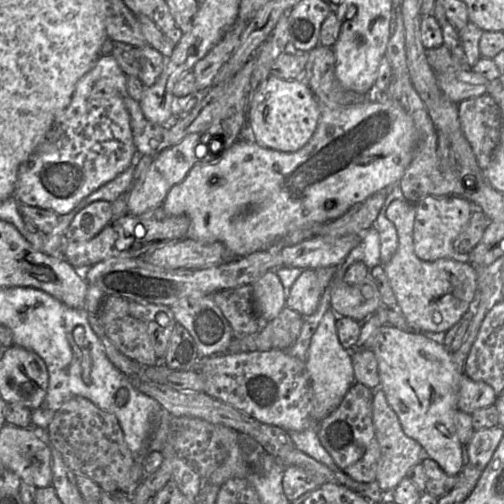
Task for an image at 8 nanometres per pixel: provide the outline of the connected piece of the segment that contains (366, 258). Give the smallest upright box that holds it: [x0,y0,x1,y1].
[335,226,380,280]

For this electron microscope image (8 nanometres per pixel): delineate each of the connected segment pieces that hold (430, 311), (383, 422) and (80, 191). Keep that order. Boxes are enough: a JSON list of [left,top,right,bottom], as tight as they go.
[[383,198,477,335],[372,389,424,493],[14,51,136,215]]

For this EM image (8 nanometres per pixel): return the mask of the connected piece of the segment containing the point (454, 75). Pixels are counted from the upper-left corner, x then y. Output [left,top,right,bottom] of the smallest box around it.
[436,67,492,104]

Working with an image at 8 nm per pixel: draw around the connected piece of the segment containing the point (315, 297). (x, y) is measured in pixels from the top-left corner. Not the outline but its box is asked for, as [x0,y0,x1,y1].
[286,269,322,318]

